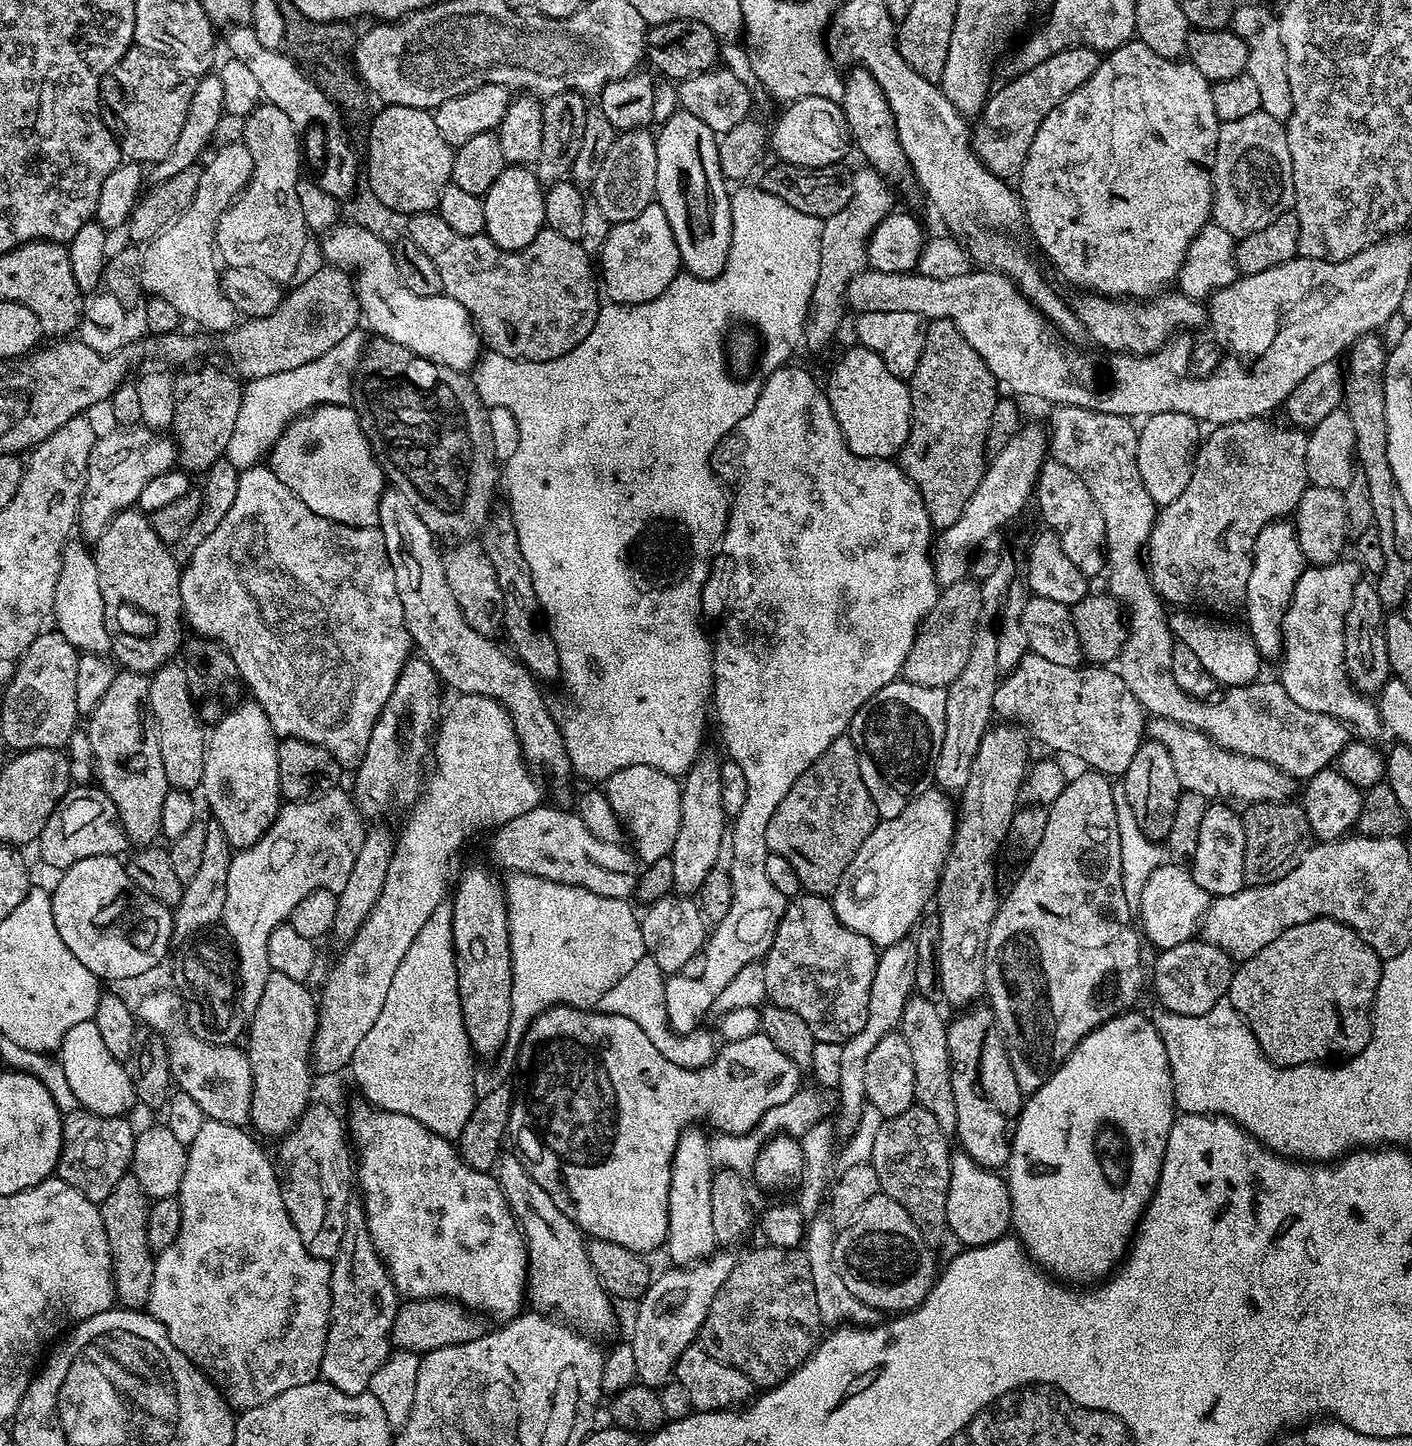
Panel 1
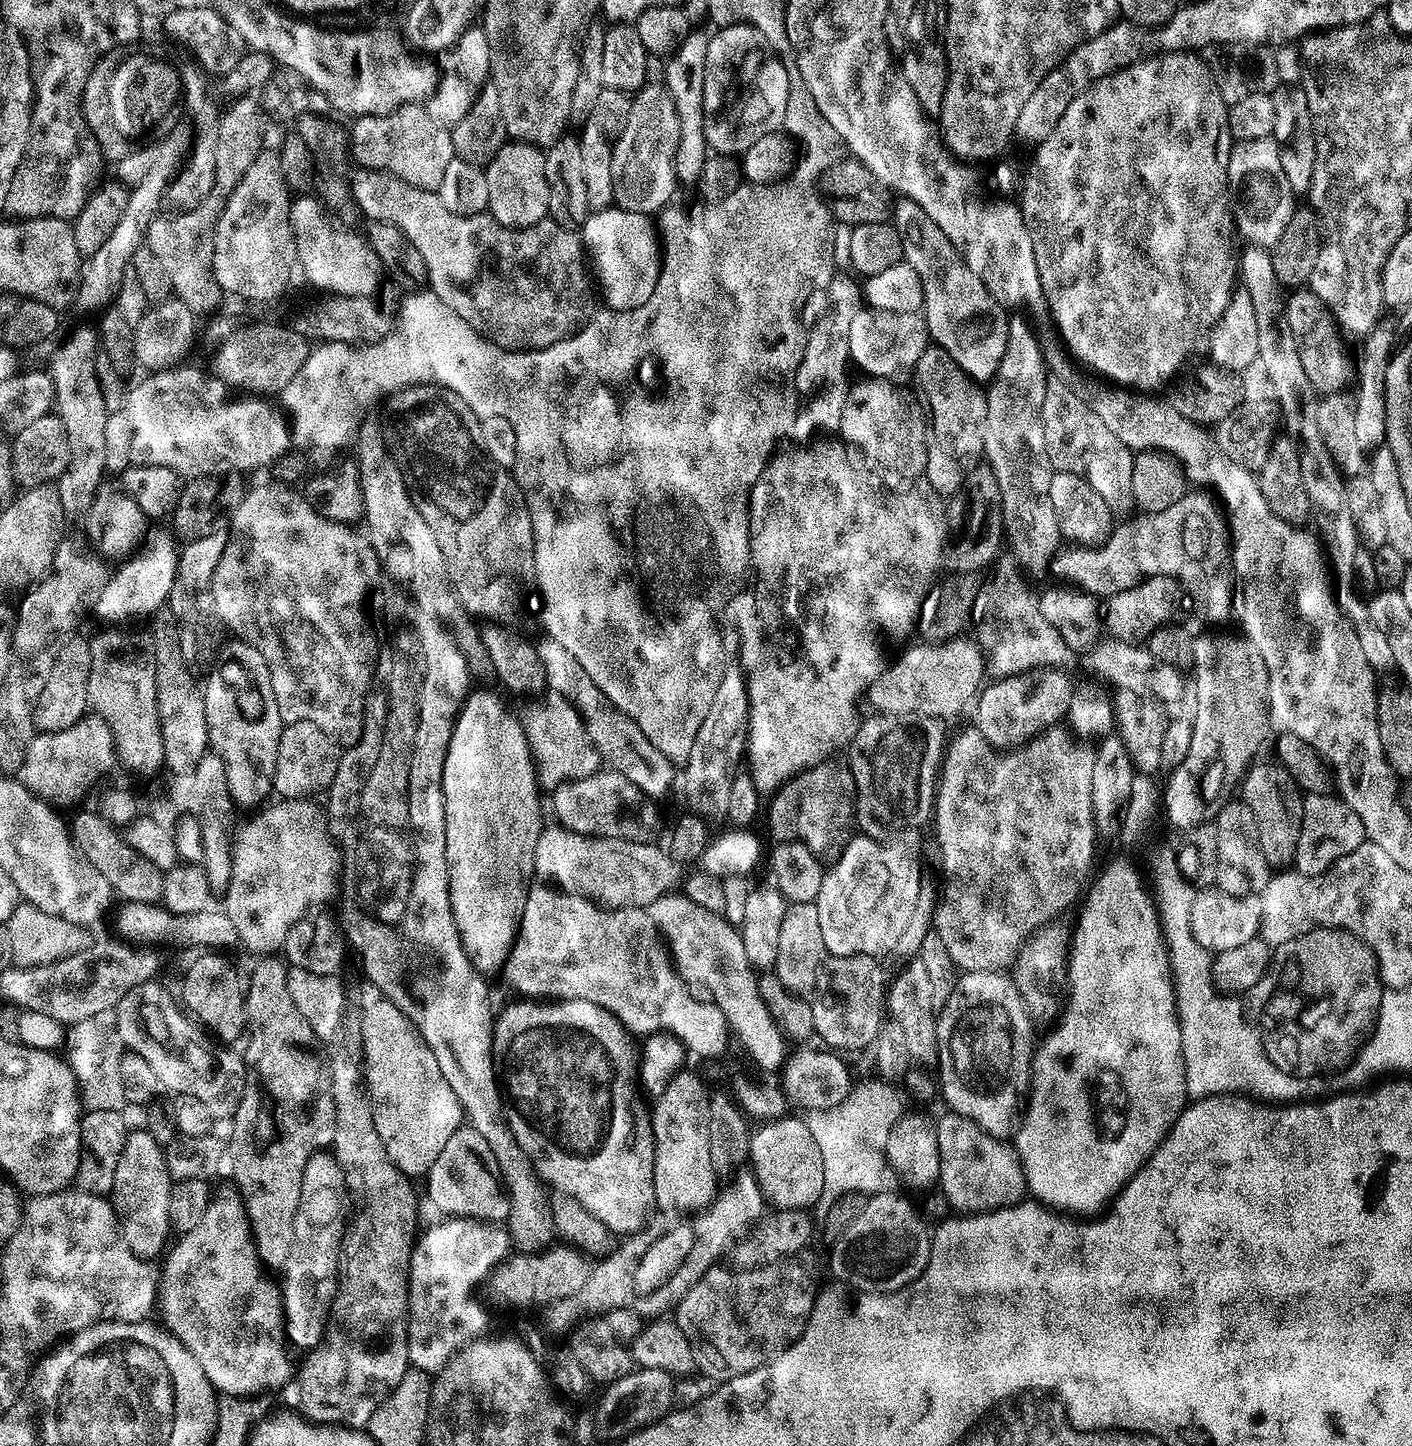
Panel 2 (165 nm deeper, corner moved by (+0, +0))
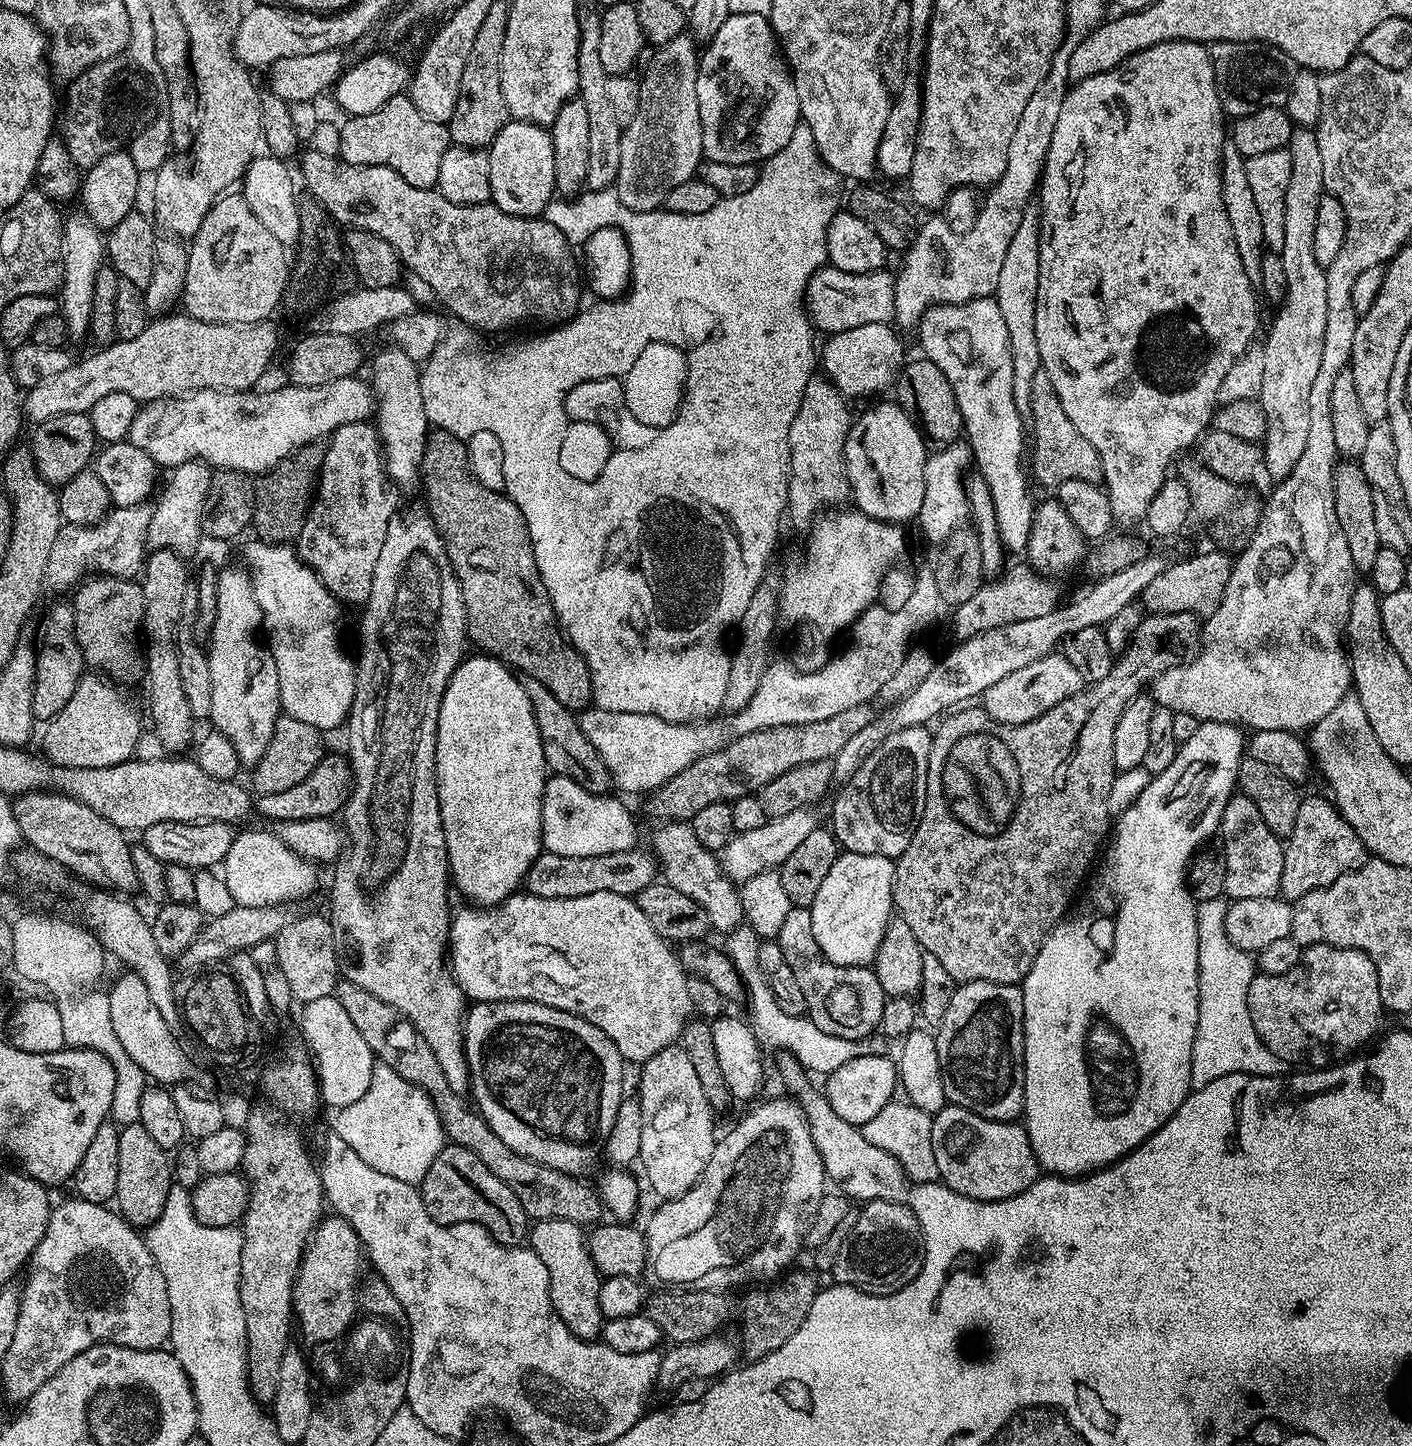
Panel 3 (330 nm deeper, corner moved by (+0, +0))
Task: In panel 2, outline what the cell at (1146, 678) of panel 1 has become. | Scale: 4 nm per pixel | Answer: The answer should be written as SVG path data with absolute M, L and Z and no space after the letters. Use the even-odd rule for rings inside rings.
M1056 378L1049 379L1046 396L1042 398L1042 438L1046 442L1044 457L1055 471L1083 476L1110 513L1133 511L1133 449L1118 442L1118 437L1102 423L1102 418L1098 418L1098 414L1088 407L1087 399L1080 397L1079 400L1068 385Z

